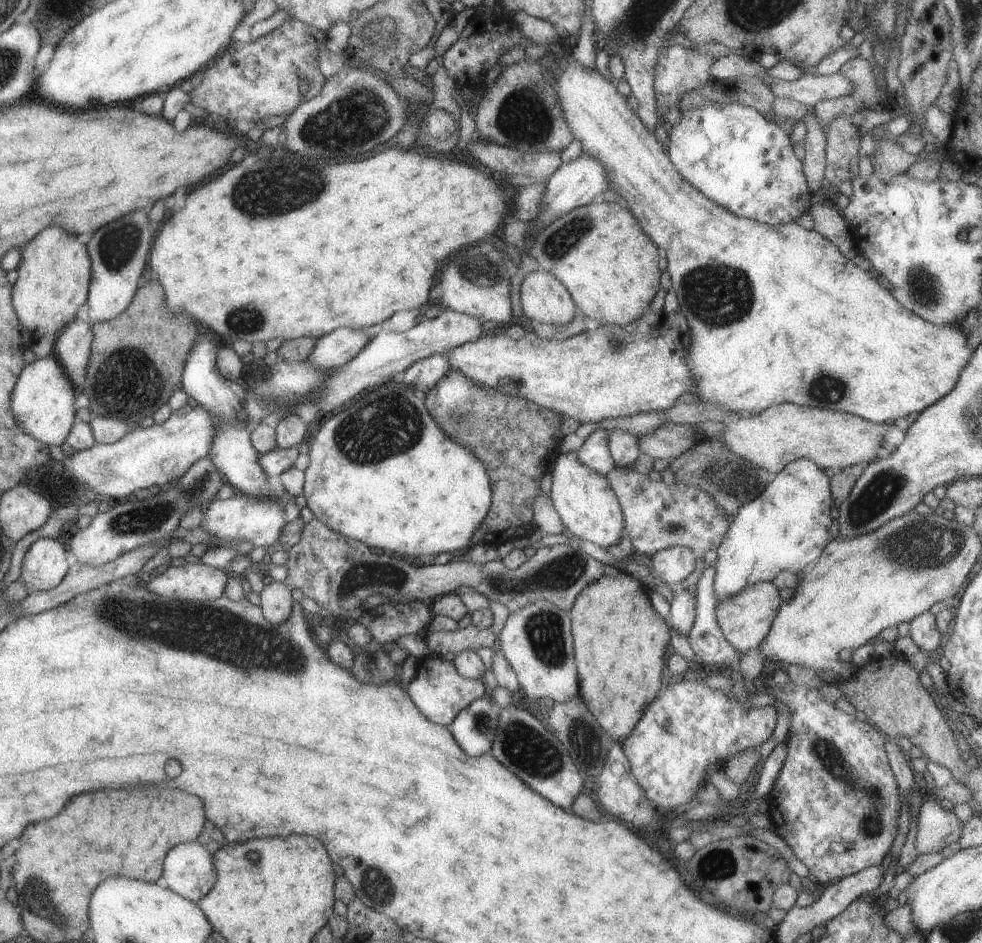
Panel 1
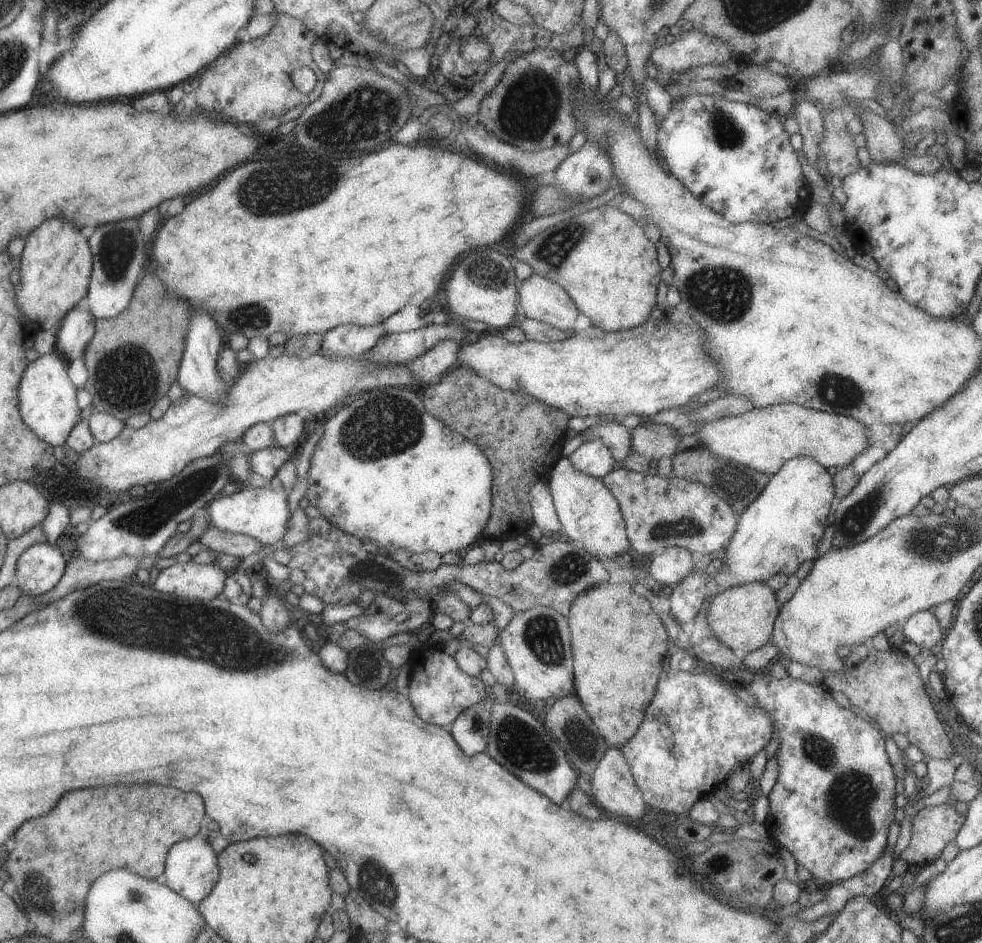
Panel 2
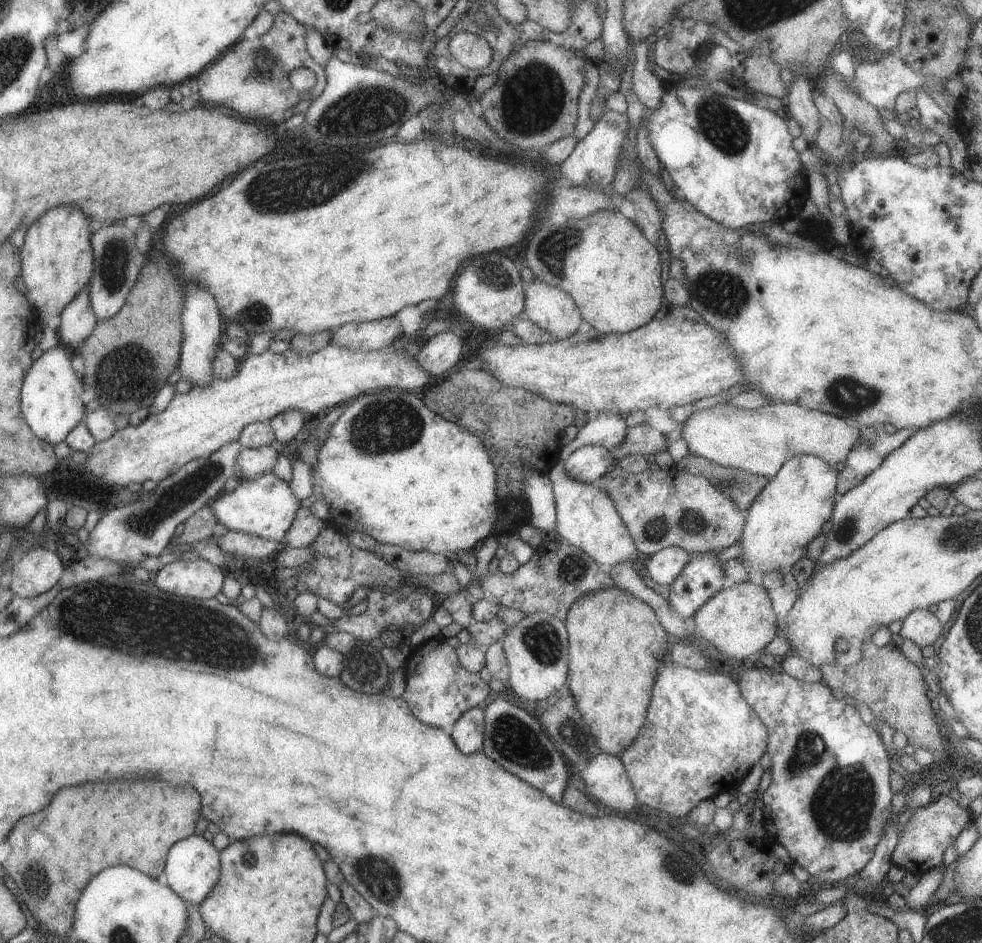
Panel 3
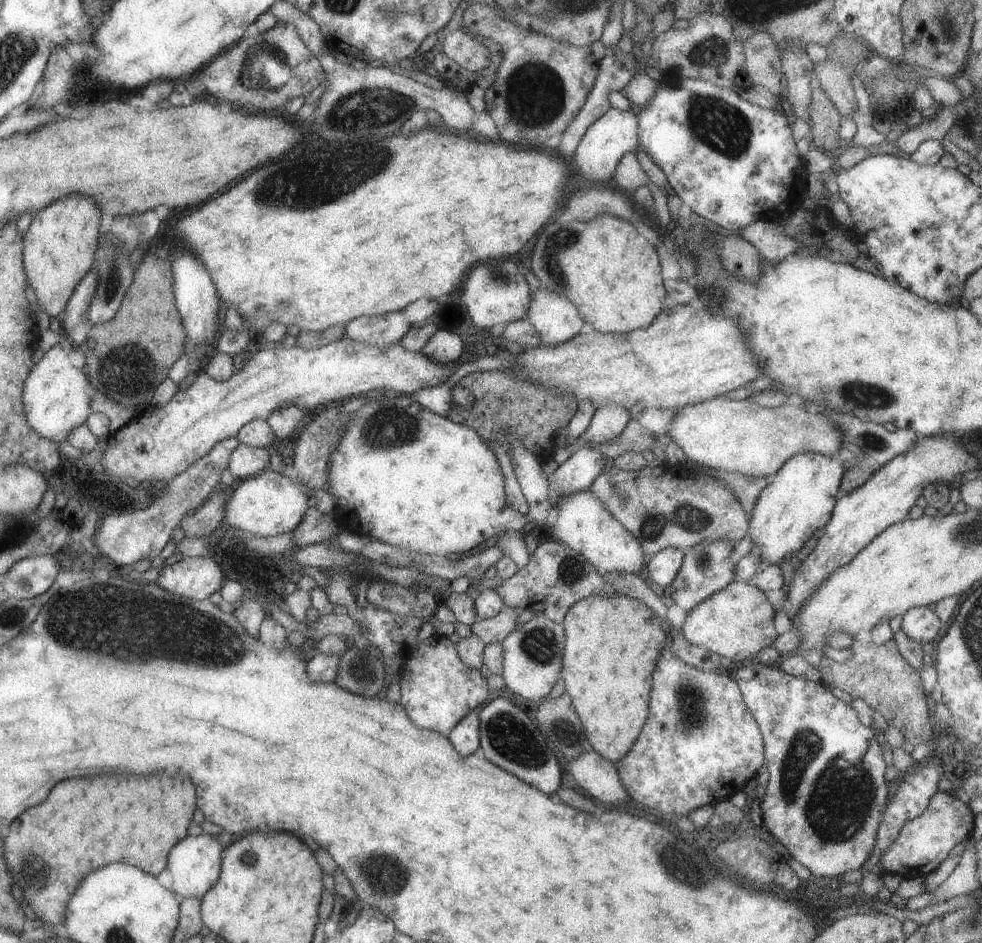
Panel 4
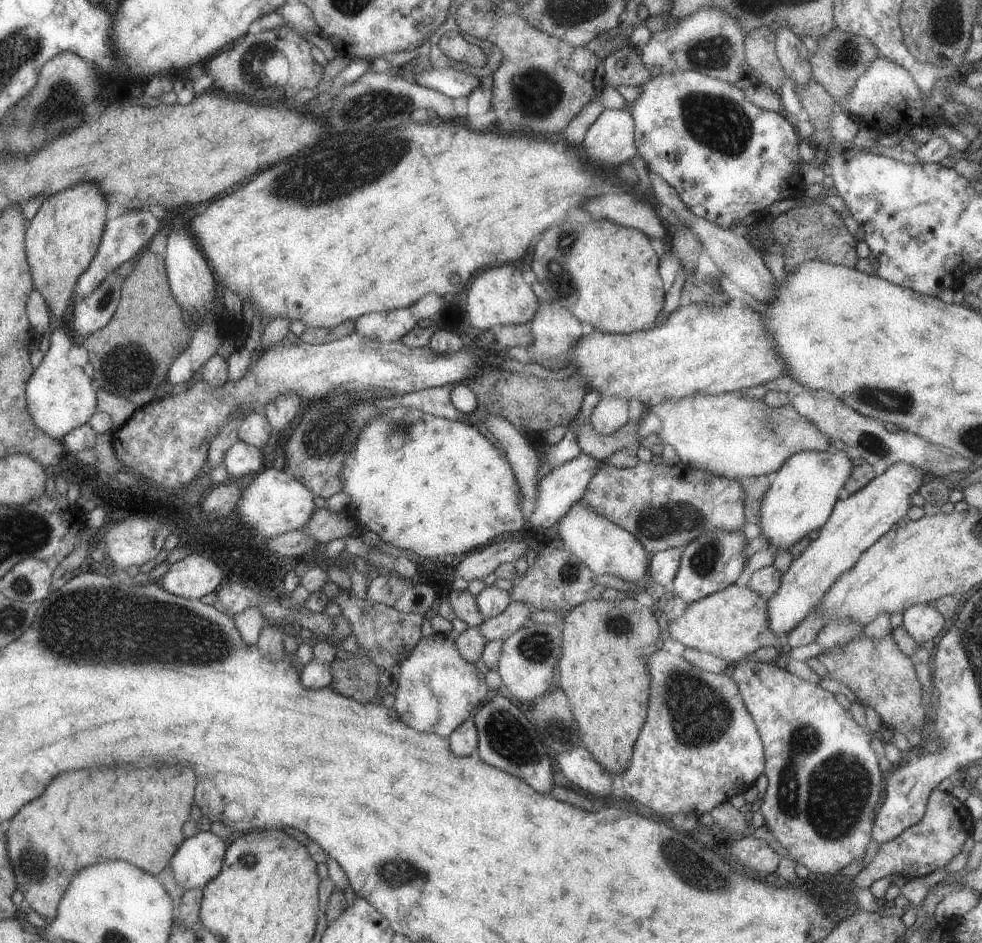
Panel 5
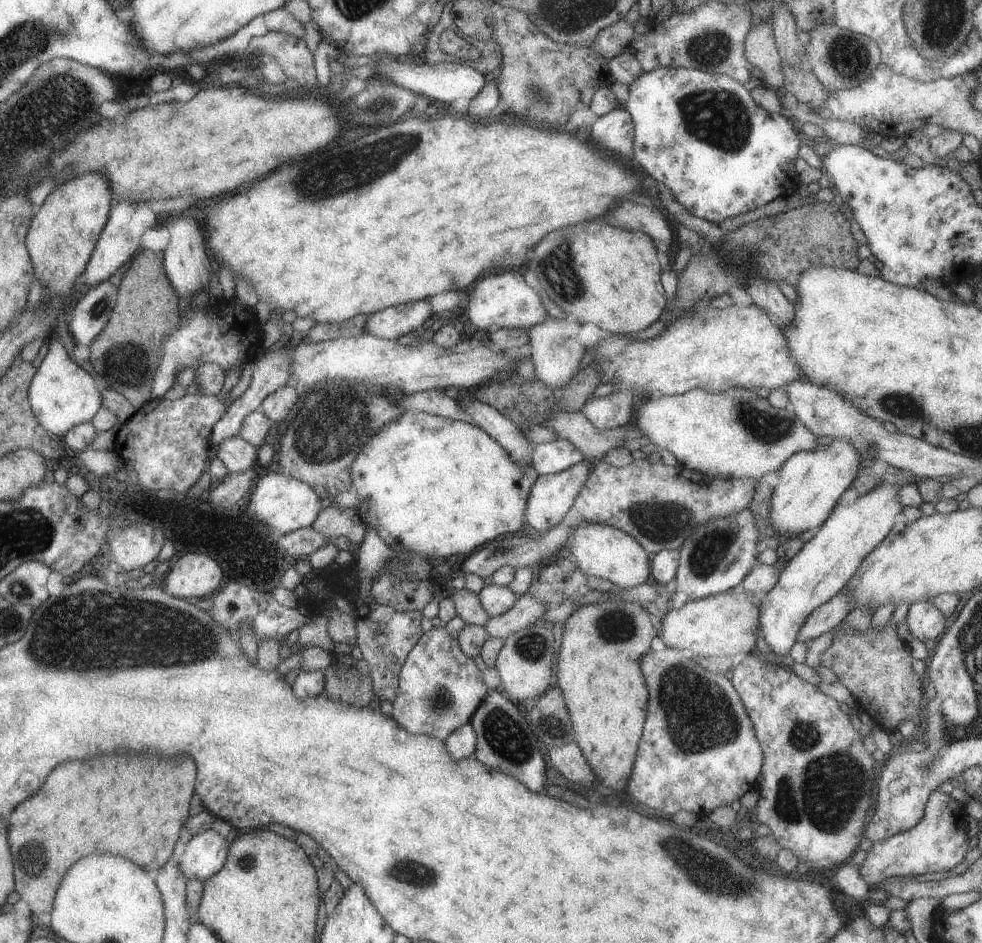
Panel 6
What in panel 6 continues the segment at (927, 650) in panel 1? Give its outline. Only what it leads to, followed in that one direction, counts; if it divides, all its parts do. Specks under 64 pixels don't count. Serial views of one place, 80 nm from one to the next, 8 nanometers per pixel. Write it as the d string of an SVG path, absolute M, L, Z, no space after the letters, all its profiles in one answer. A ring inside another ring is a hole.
M931 600L910 604L905 622L912 636L925 642L929 638L937 639L945 628L946 618L933 606Z

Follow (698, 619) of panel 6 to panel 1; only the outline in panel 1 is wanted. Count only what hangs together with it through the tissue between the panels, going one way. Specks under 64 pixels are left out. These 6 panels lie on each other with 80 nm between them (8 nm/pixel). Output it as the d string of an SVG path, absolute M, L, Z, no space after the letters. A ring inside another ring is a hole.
M757 581L745 590L740 590L737 594L716 604L714 611L719 628L729 644L740 655L756 649L769 632L770 624L781 604L778 591L778 588L771 581Z

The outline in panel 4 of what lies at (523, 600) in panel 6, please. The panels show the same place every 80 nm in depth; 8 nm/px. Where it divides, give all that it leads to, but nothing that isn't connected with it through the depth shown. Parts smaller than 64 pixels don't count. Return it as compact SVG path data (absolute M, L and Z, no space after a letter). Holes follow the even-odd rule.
M503 606L495 616L475 621L470 626L470 632L484 645L500 643L505 636L516 628L516 612L517 609Z

